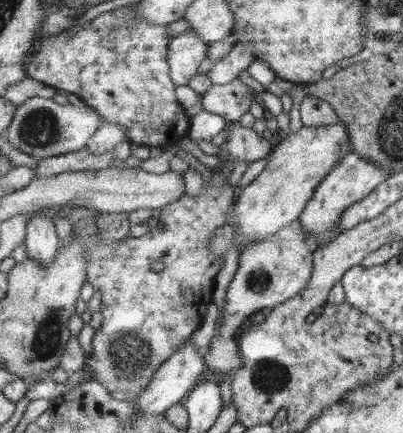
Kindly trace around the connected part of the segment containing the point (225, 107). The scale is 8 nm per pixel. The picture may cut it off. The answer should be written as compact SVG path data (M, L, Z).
M237 78L228 84L216 83L201 99L205 110L224 115L230 122L239 122L245 113L249 113L249 107L257 97L251 85Z

